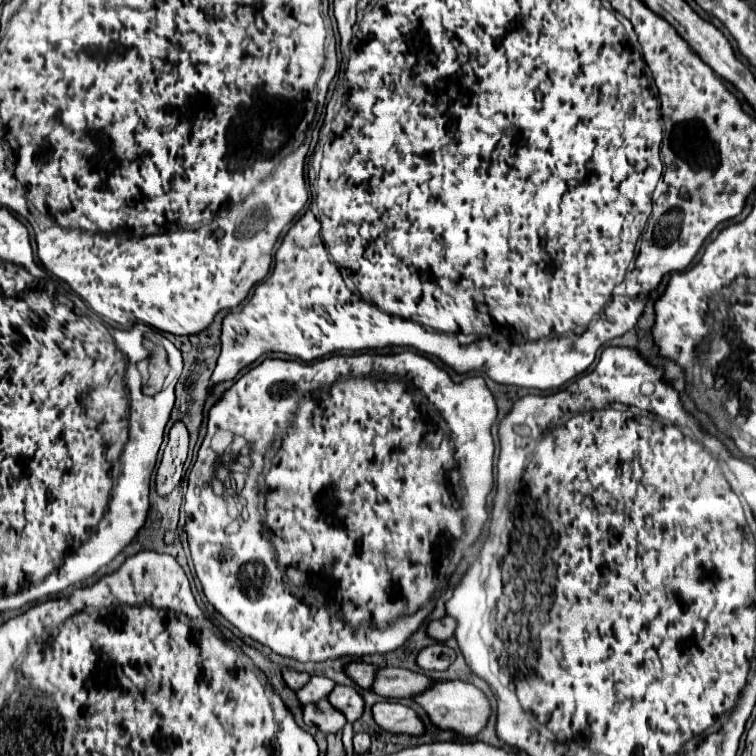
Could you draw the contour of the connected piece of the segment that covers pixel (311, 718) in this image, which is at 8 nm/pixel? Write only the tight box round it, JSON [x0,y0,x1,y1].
[303,700,347,732]

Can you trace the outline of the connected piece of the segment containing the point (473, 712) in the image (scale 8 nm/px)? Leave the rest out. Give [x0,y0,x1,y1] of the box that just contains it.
[415,680,491,736]

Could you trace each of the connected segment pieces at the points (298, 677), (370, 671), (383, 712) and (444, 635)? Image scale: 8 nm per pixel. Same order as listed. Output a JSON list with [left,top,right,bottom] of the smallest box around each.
[[283,668,311,692],[345,662,379,690],[373,702,425,736],[427,616,457,642]]

